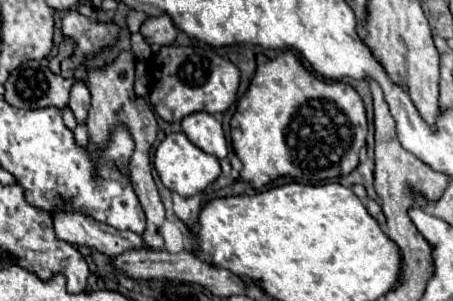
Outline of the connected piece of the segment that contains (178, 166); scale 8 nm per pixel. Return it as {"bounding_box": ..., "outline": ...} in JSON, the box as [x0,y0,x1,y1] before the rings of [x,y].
{"bounding_box":[154,133,222,197],"outline":[[[184,133],[166,135],[166,139],[156,149],[154,167],[156,167],[164,187],[168,187],[170,191],[174,191],[174,193],[178,193],[182,197],[192,197],[192,195],[200,193],[200,191],[204,191],[212,181],[218,179],[218,175],[222,171],[218,159],[214,155],[204,153],[196,145],[192,145]]]}

